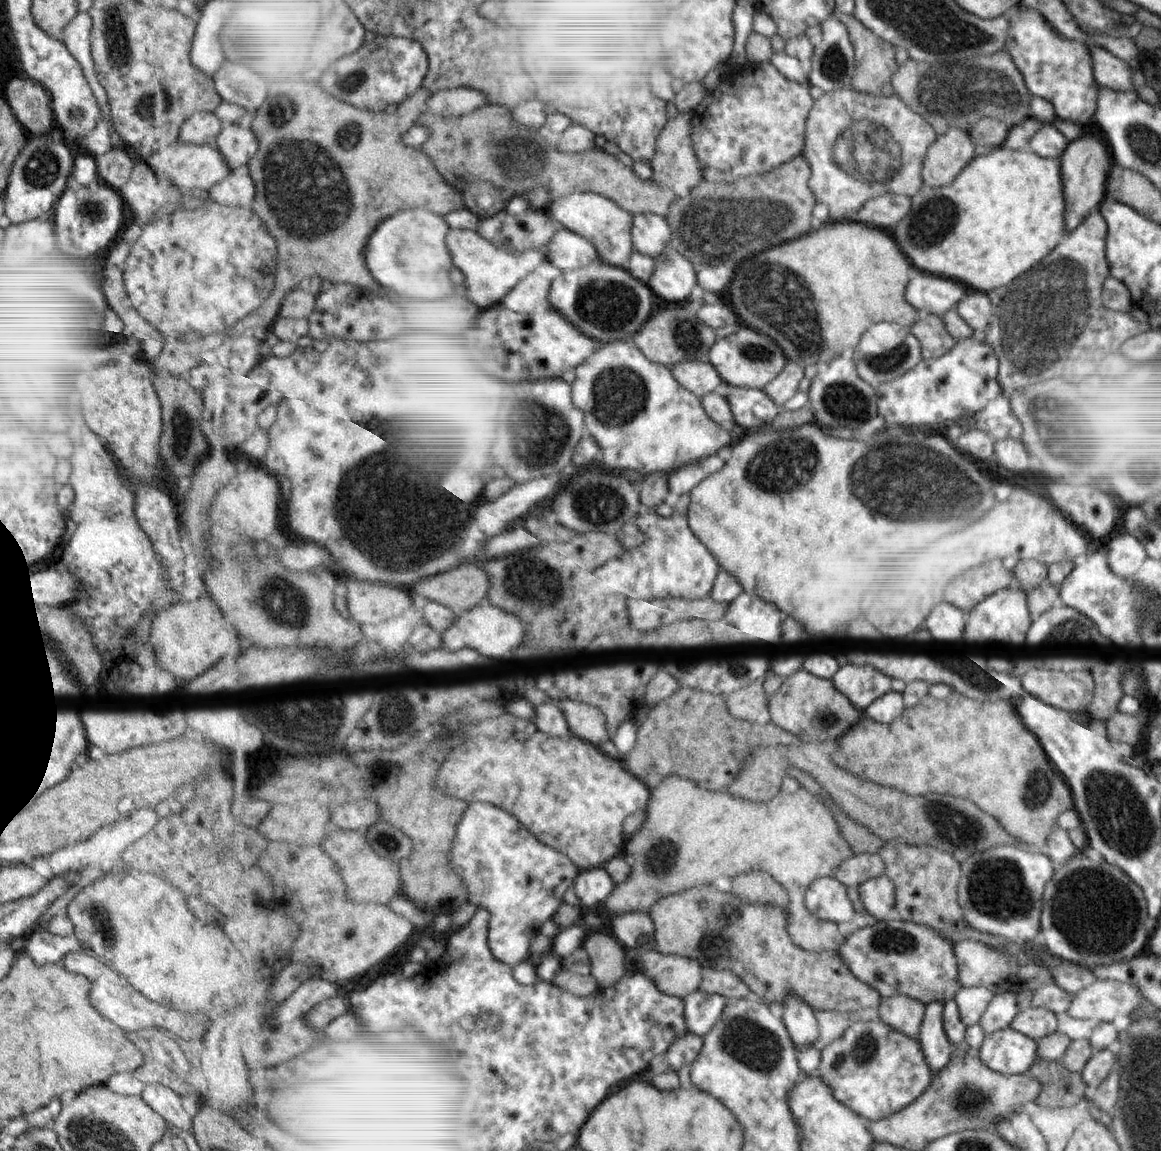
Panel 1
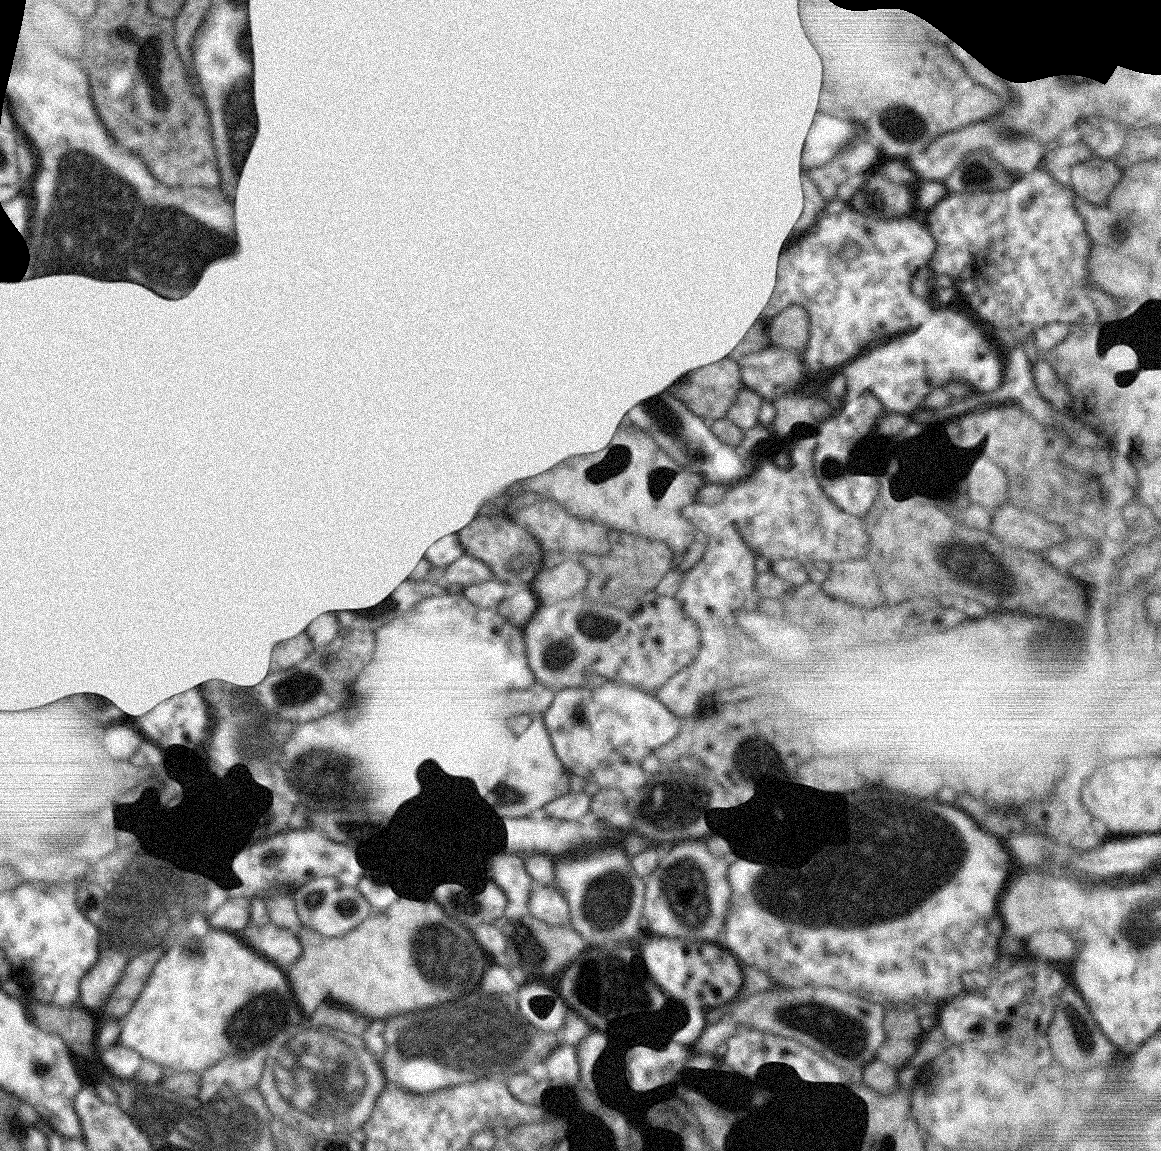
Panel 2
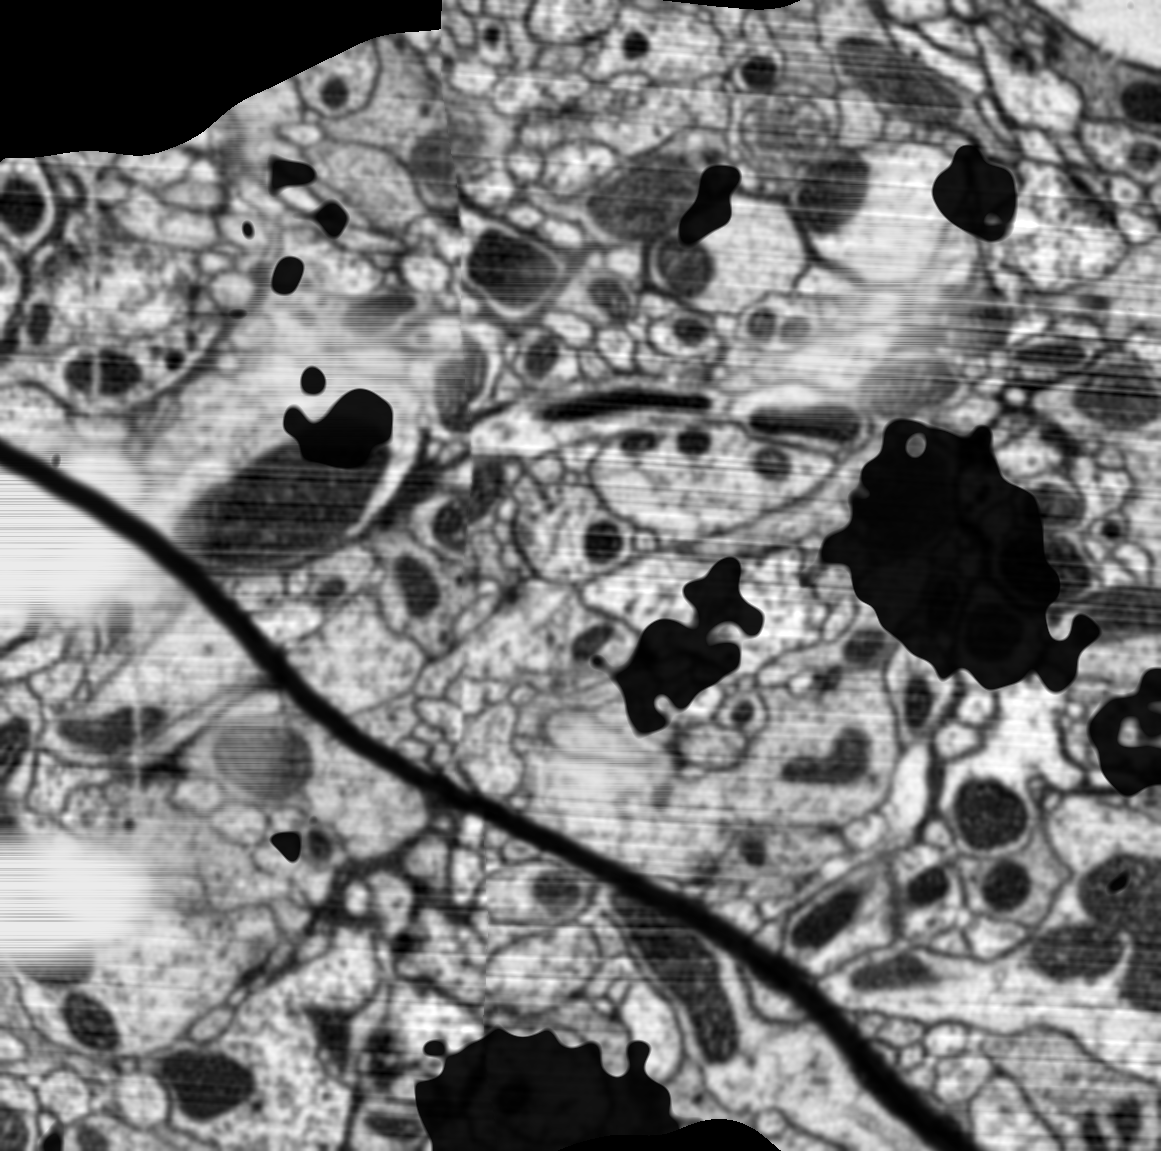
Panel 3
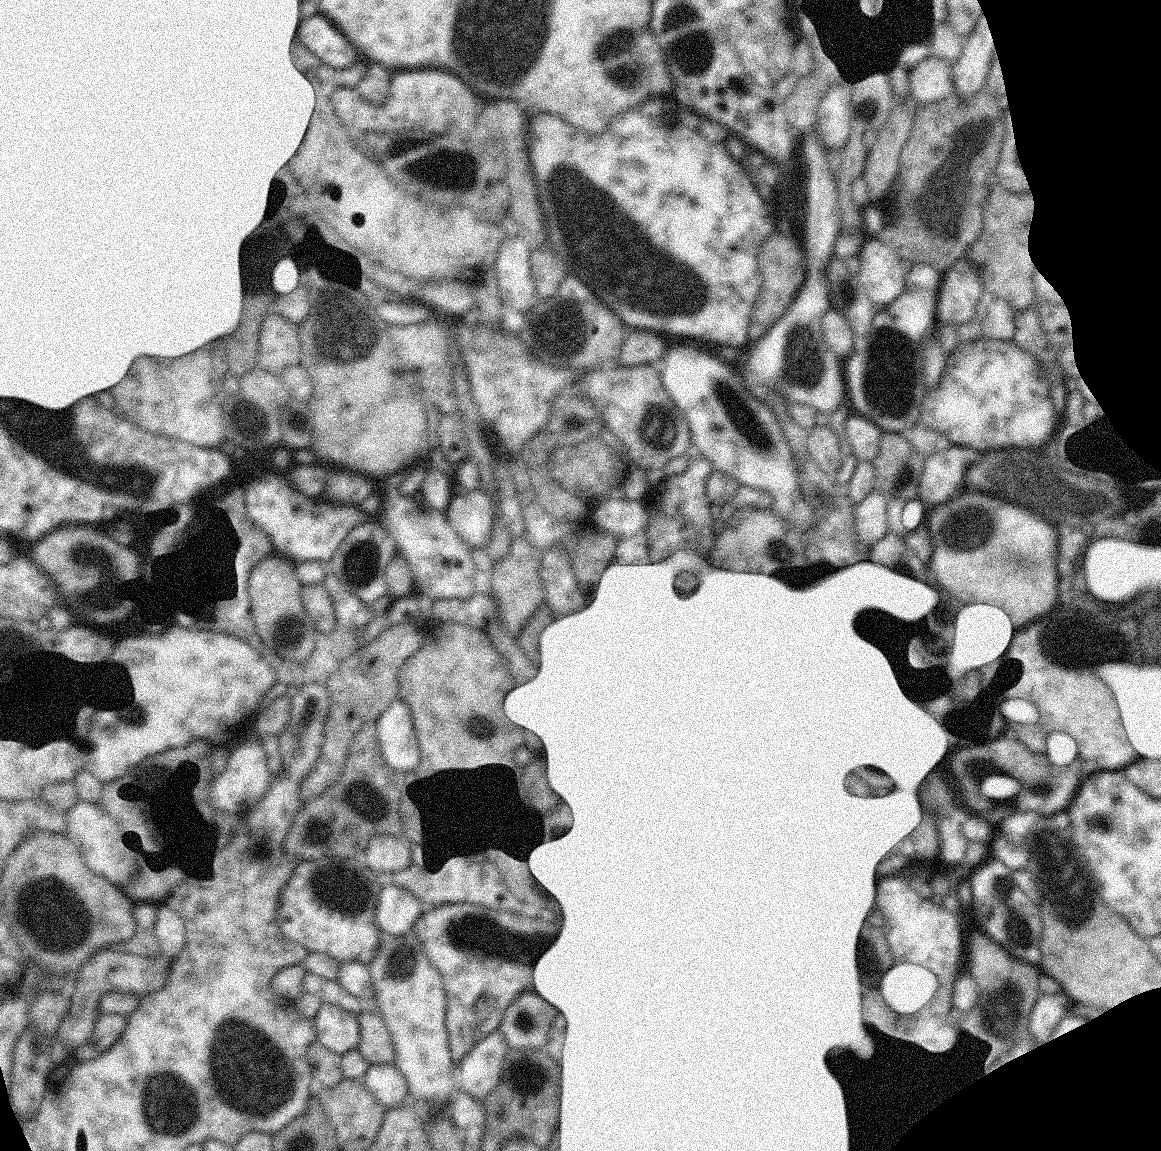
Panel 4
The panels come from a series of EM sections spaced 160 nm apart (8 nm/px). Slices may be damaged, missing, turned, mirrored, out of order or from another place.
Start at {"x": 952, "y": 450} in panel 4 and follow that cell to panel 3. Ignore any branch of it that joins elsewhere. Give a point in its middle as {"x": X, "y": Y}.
{"x": 630, "y": 263}

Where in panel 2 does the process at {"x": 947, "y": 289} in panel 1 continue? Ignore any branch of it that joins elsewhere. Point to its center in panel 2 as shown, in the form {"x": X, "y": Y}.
{"x": 276, "y": 942}

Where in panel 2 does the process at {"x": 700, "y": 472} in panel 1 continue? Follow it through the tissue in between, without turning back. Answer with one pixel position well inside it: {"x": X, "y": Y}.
{"x": 576, "y": 803}

